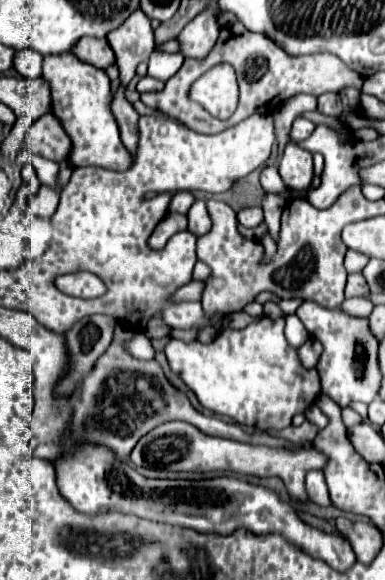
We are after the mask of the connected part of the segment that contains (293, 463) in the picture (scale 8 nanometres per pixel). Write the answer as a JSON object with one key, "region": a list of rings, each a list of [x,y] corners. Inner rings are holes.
{"region":[[[164,422],[162,426],[154,428],[138,444],[130,454],[136,466],[154,468],[154,470],[172,470],[172,472],[212,472],[212,470],[232,470],[246,476],[280,476],[288,488],[288,494],[300,502],[306,500],[304,490],[304,476],[308,470],[320,470],[326,464],[326,456],[314,448],[268,448],[268,446],[254,446],[244,444],[228,438],[208,436],[200,432],[196,426],[188,422]]]}

